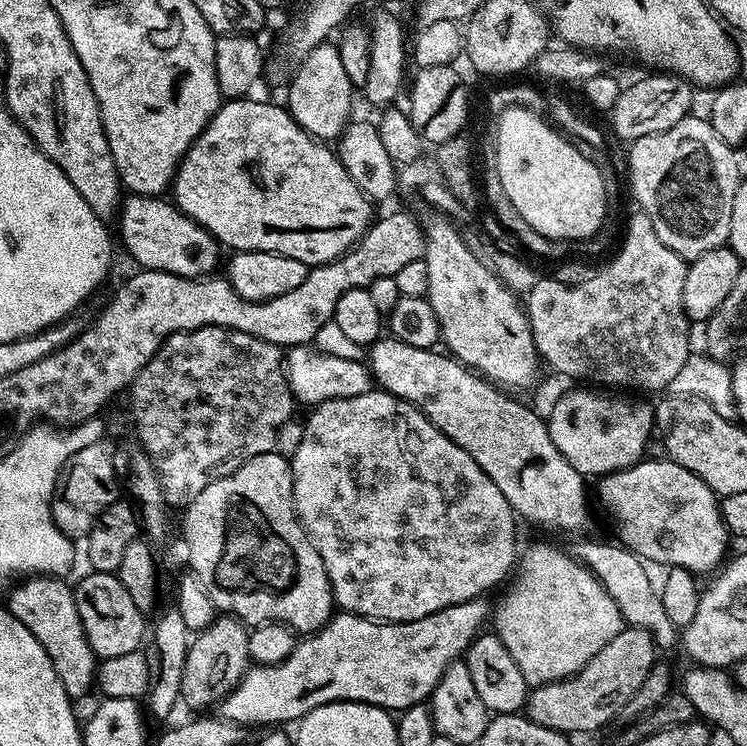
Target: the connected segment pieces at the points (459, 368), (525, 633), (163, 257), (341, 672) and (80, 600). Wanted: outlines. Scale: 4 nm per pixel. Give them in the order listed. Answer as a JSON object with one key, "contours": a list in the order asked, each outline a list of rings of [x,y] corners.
{"contours":[[[[381,338],[377,340],[375,344],[371,345],[370,351],[366,356],[366,363],[371,371],[373,381],[375,381],[383,391],[388,392],[391,396],[397,396],[407,404],[413,404],[427,420],[434,422],[434,426],[438,426],[438,430],[442,430],[442,434],[446,434],[446,438],[450,438],[450,442],[462,446],[462,450],[466,450],[466,454],[470,454],[474,458],[474,462],[478,462],[478,466],[482,466],[482,470],[486,470],[490,482],[494,482],[494,486],[498,486],[498,490],[502,490],[506,502],[510,502],[512,511],[516,513],[521,521],[529,520],[530,523],[537,524],[540,528],[557,528],[560,532],[576,532],[572,534],[583,533],[580,531],[588,524],[588,492],[584,489],[584,484],[586,484],[585,477],[581,476],[578,470],[574,470],[574,466],[570,466],[570,462],[558,450],[558,446],[554,446],[543,415],[539,416],[534,409],[527,408],[520,400],[511,400],[511,398],[508,397],[511,395],[505,394],[497,385],[465,368],[459,360],[440,350],[406,346],[406,342],[398,342],[391,338]]],[[[532,544],[525,552],[523,549],[511,577],[512,585],[510,580],[508,593],[494,608],[495,635],[500,637],[506,650],[510,650],[510,658],[518,662],[518,670],[522,670],[522,678],[526,678],[529,686],[549,684],[551,680],[573,676],[582,670],[582,666],[586,666],[586,662],[590,662],[590,658],[594,658],[594,654],[598,654],[598,650],[602,650],[602,646],[606,646],[606,642],[610,642],[612,636],[618,635],[620,629],[625,627],[618,606],[614,606],[614,598],[606,594],[598,578],[575,556],[564,552],[548,544]]],[[[132,194],[123,201],[116,222],[127,252],[145,271],[174,273],[192,279],[211,273],[208,271],[216,264],[218,241],[200,224],[185,216],[175,203],[165,200]]],[[[484,598],[467,600],[405,624],[369,620],[366,616],[355,616],[353,612],[341,611],[316,632],[305,635],[297,643],[296,649],[282,662],[249,667],[244,677],[234,686],[234,690],[230,690],[230,694],[226,694],[220,701],[218,714],[223,720],[241,726],[288,726],[284,724],[299,722],[306,714],[310,714],[310,710],[339,700],[373,704],[399,714],[405,708],[425,703],[448,665],[461,659],[472,641],[481,635],[483,628],[480,627],[490,620],[490,604],[488,608],[486,601]]],[[[89,571],[87,575],[81,578],[80,585],[75,585],[74,591],[78,614],[93,652],[100,658],[118,658],[118,654],[137,651],[141,647],[140,639],[146,636],[145,613],[136,607],[116,574]]]]}

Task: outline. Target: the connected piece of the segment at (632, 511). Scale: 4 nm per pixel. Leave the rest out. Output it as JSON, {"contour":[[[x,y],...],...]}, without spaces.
{"contour":[[[645,458],[639,464],[623,468],[621,472],[610,472],[606,476],[599,477],[598,484],[601,506],[616,519],[616,532],[620,535],[617,536],[619,543],[635,552],[641,560],[645,562],[653,560],[656,564],[682,567],[690,573],[700,574],[719,569],[722,561],[729,555],[730,533],[720,513],[720,500],[716,493],[710,490],[710,486],[706,486],[706,482],[698,478],[698,474],[690,474],[686,466],[678,466],[667,458],[661,460]]]}

